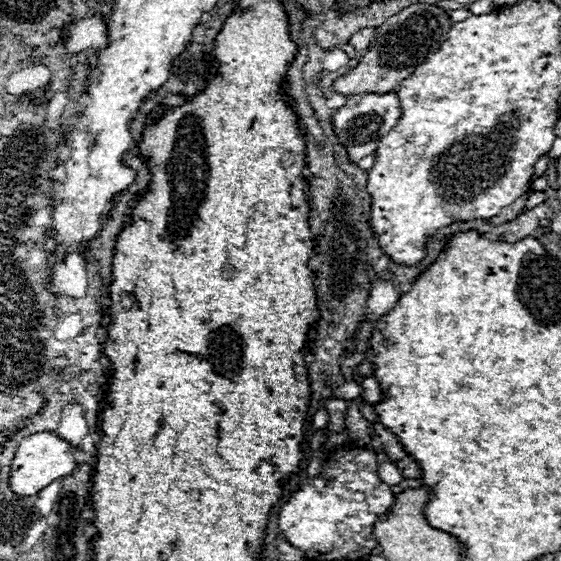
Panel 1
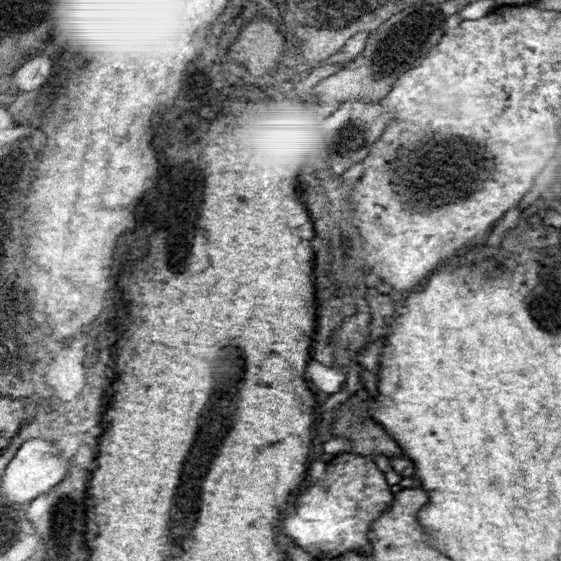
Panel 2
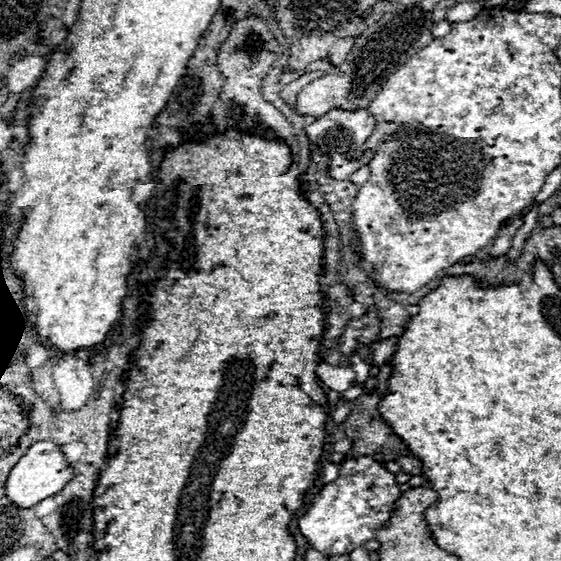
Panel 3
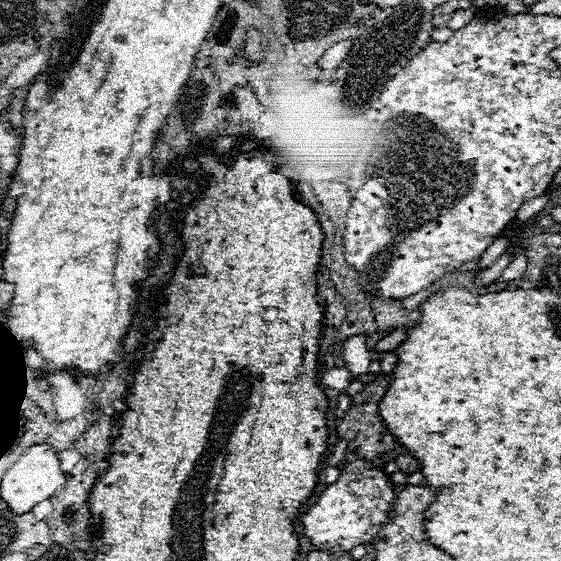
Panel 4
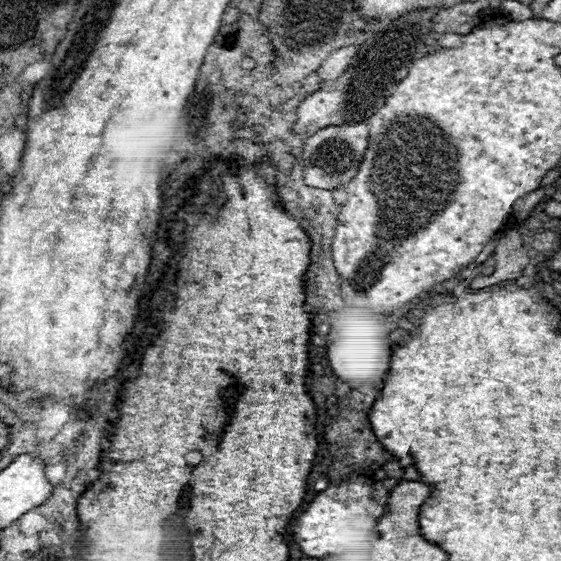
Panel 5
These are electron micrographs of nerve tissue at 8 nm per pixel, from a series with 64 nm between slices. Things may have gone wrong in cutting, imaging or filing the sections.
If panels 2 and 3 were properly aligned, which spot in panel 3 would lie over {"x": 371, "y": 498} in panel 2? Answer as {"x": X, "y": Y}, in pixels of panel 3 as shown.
{"x": 381, "y": 497}

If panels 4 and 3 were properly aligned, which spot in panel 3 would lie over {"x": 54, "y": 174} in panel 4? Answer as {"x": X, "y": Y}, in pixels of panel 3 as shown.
{"x": 52, "y": 174}

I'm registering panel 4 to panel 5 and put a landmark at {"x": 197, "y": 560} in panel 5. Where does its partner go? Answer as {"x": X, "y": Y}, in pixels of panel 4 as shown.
{"x": 208, "y": 553}

